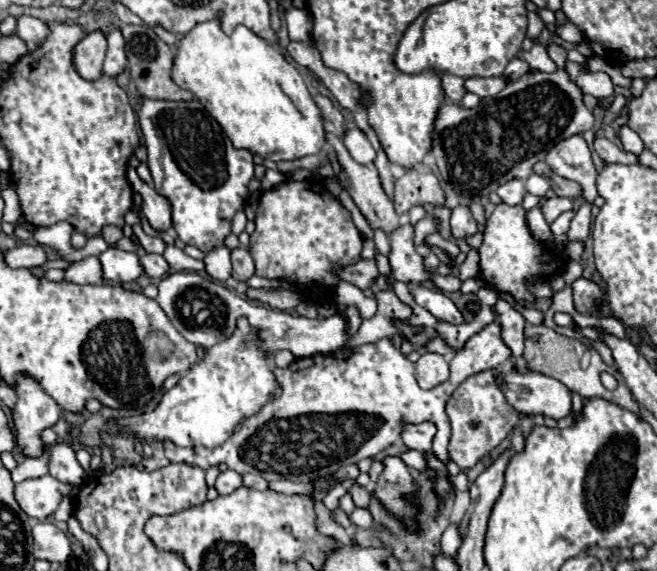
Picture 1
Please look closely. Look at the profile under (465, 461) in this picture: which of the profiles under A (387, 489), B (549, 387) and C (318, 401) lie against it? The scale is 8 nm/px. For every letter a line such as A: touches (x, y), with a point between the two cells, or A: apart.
A: apart
B: touches (506, 394)
C: touches (450, 396)

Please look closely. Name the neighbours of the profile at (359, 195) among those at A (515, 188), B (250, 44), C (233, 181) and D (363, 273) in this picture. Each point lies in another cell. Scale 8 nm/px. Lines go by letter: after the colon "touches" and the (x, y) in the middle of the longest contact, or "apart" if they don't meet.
A: apart
B: touches (325, 137)
C: apart
D: apart

